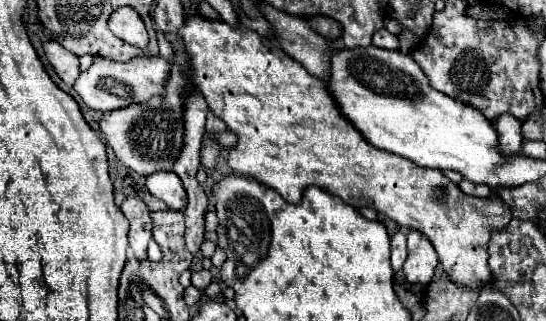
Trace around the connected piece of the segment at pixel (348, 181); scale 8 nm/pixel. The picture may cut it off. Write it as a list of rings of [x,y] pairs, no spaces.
[[[203,16],[187,18],[179,34],[193,62],[189,84],[205,96],[209,110],[225,120],[229,130],[239,136],[239,144],[229,152],[229,166],[235,172],[271,186],[291,204],[301,200],[305,188],[319,186],[325,188],[325,192],[339,196],[353,208],[371,206],[373,210],[395,220],[401,228],[413,228],[425,234],[439,256],[443,272],[447,278],[457,282],[457,286],[481,290],[483,286],[493,284],[493,274],[487,266],[487,242],[493,232],[501,232],[511,222],[511,210],[505,202],[497,200],[497,204],[501,204],[497,212],[493,210],[497,206],[495,200],[463,194],[461,188],[441,170],[425,170],[407,158],[369,146],[369,142],[361,138],[361,132],[357,132],[357,128],[343,118],[335,98],[329,94],[327,84],[309,76],[309,72],[297,60],[289,58],[275,40],[263,38],[247,28],[231,28],[223,20],[207,20]]]

